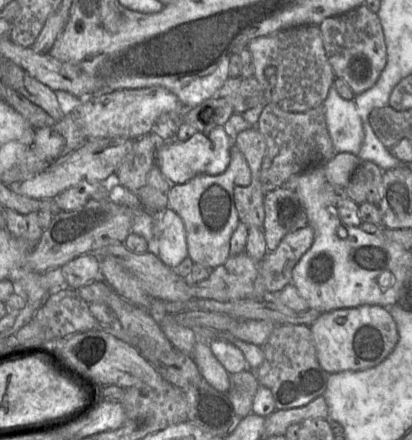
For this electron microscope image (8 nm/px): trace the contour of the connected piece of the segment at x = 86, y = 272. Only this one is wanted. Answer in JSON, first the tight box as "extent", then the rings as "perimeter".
{"extent":[61,254,101,290],"perimeter":[[[96,254],[75,258],[61,267],[67,287],[77,290],[101,278],[101,260]]]}

